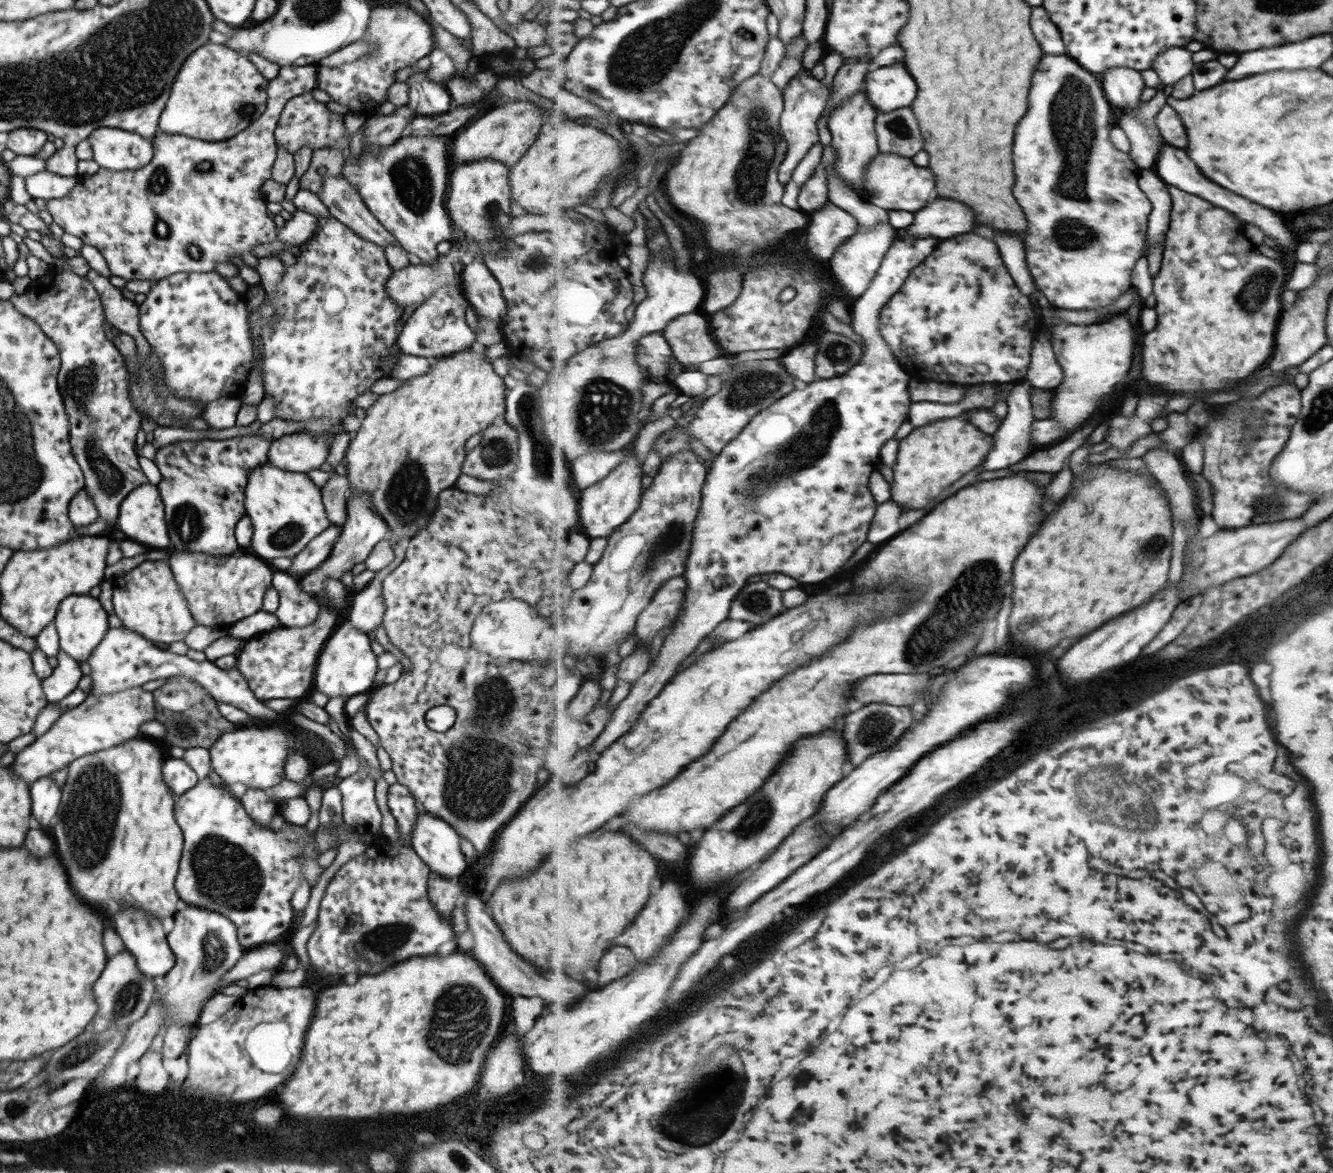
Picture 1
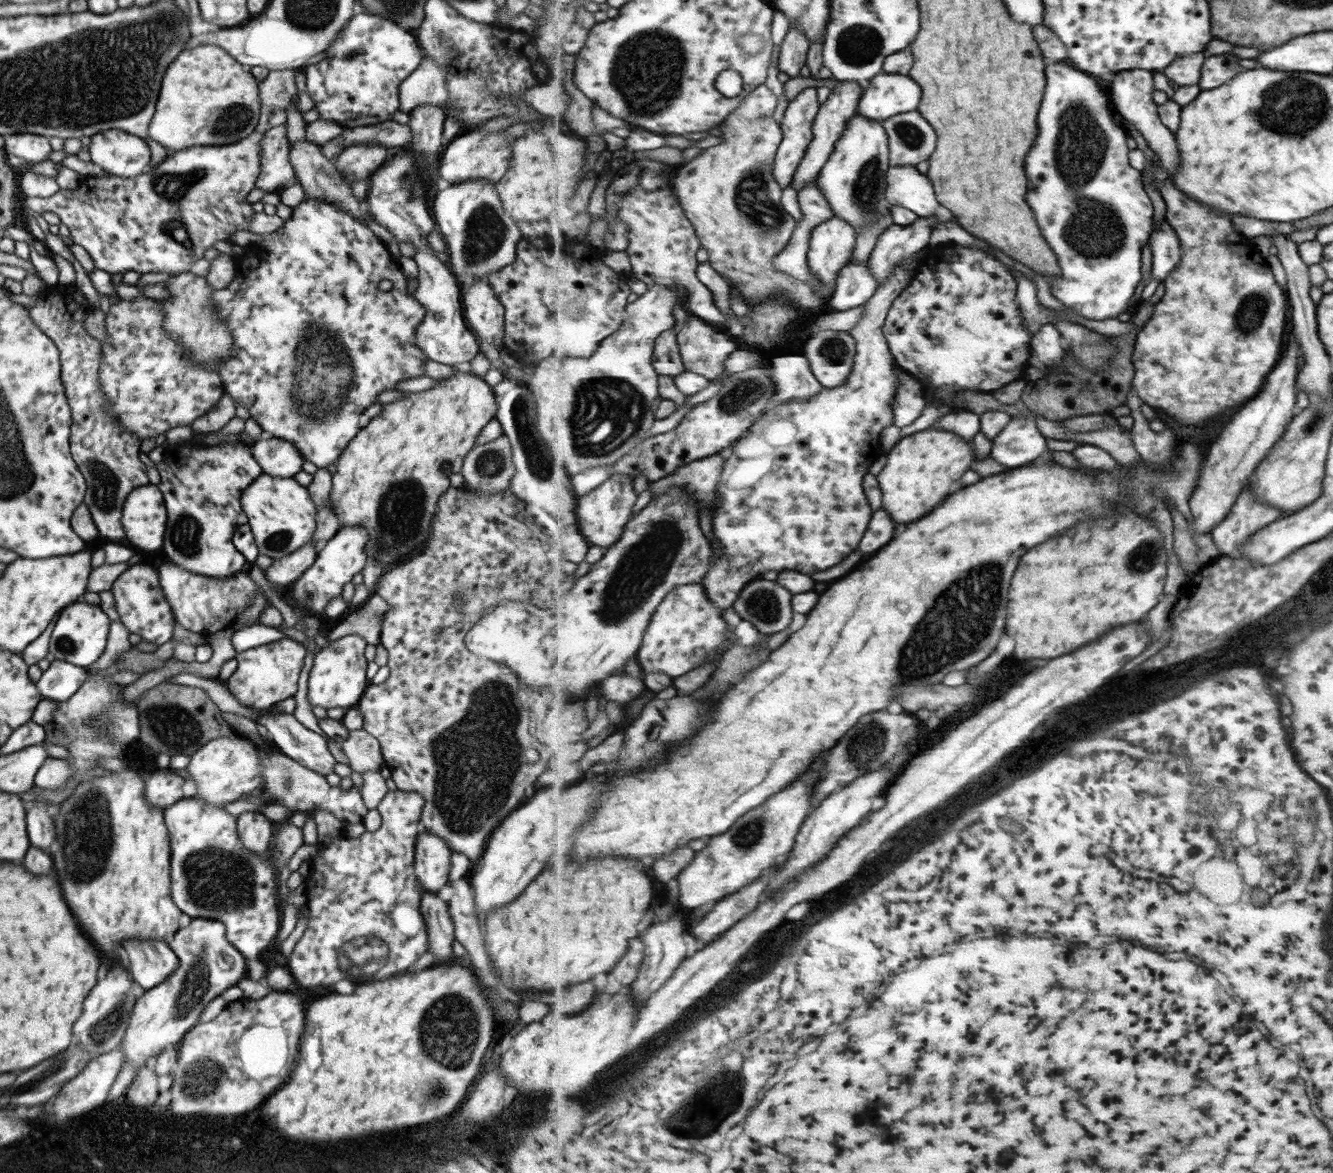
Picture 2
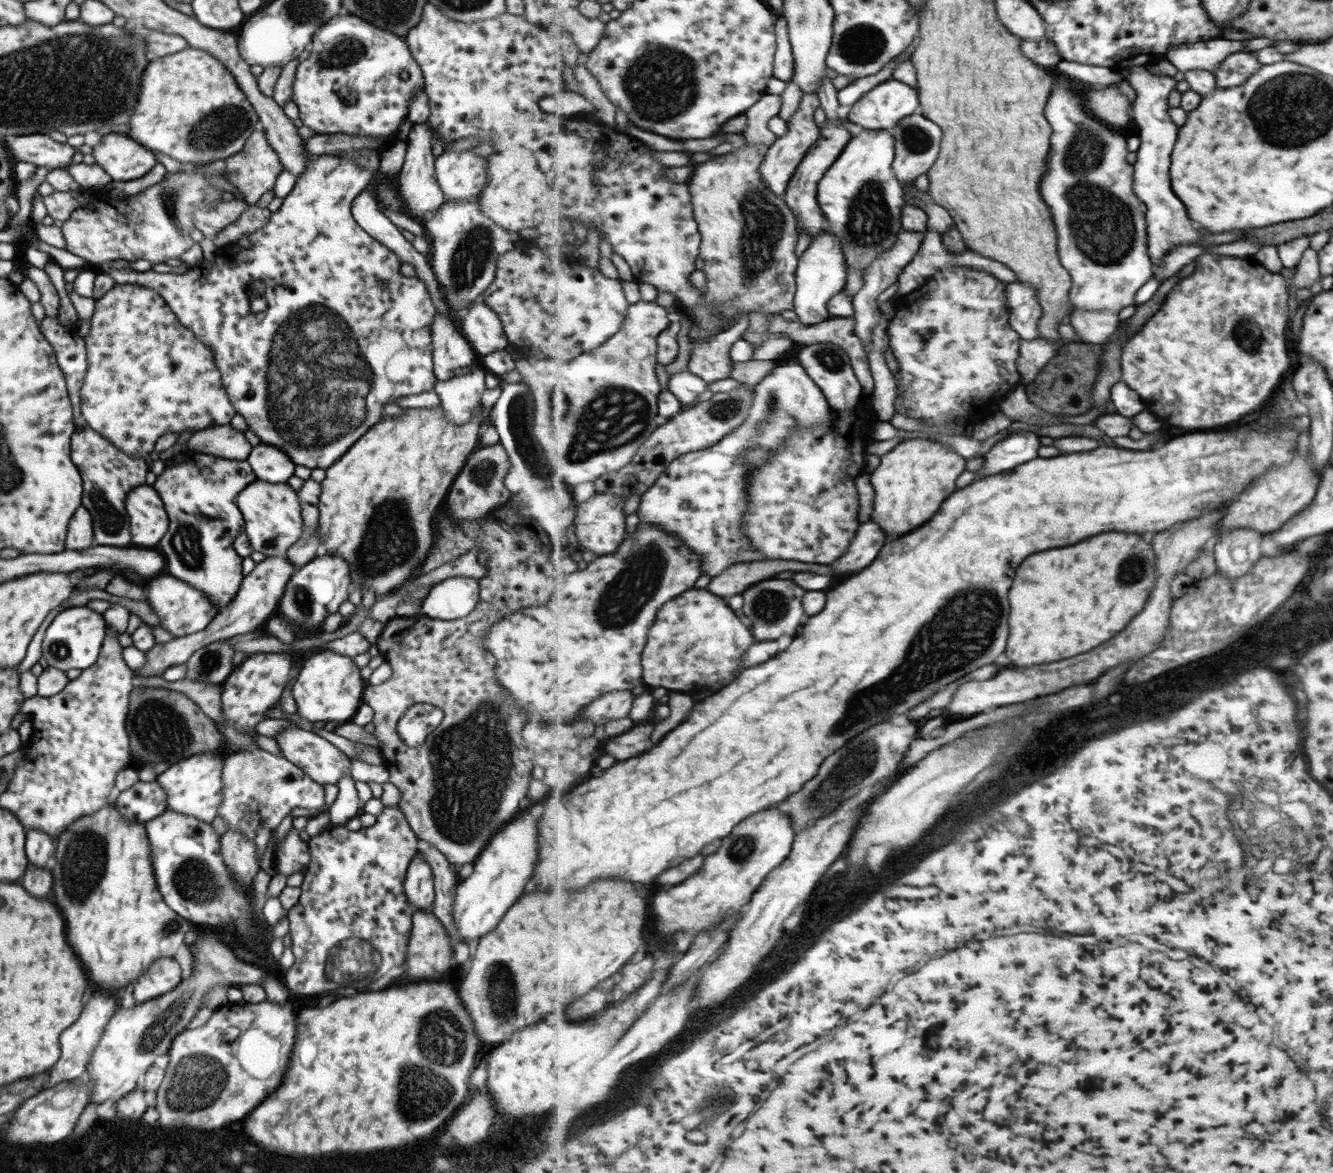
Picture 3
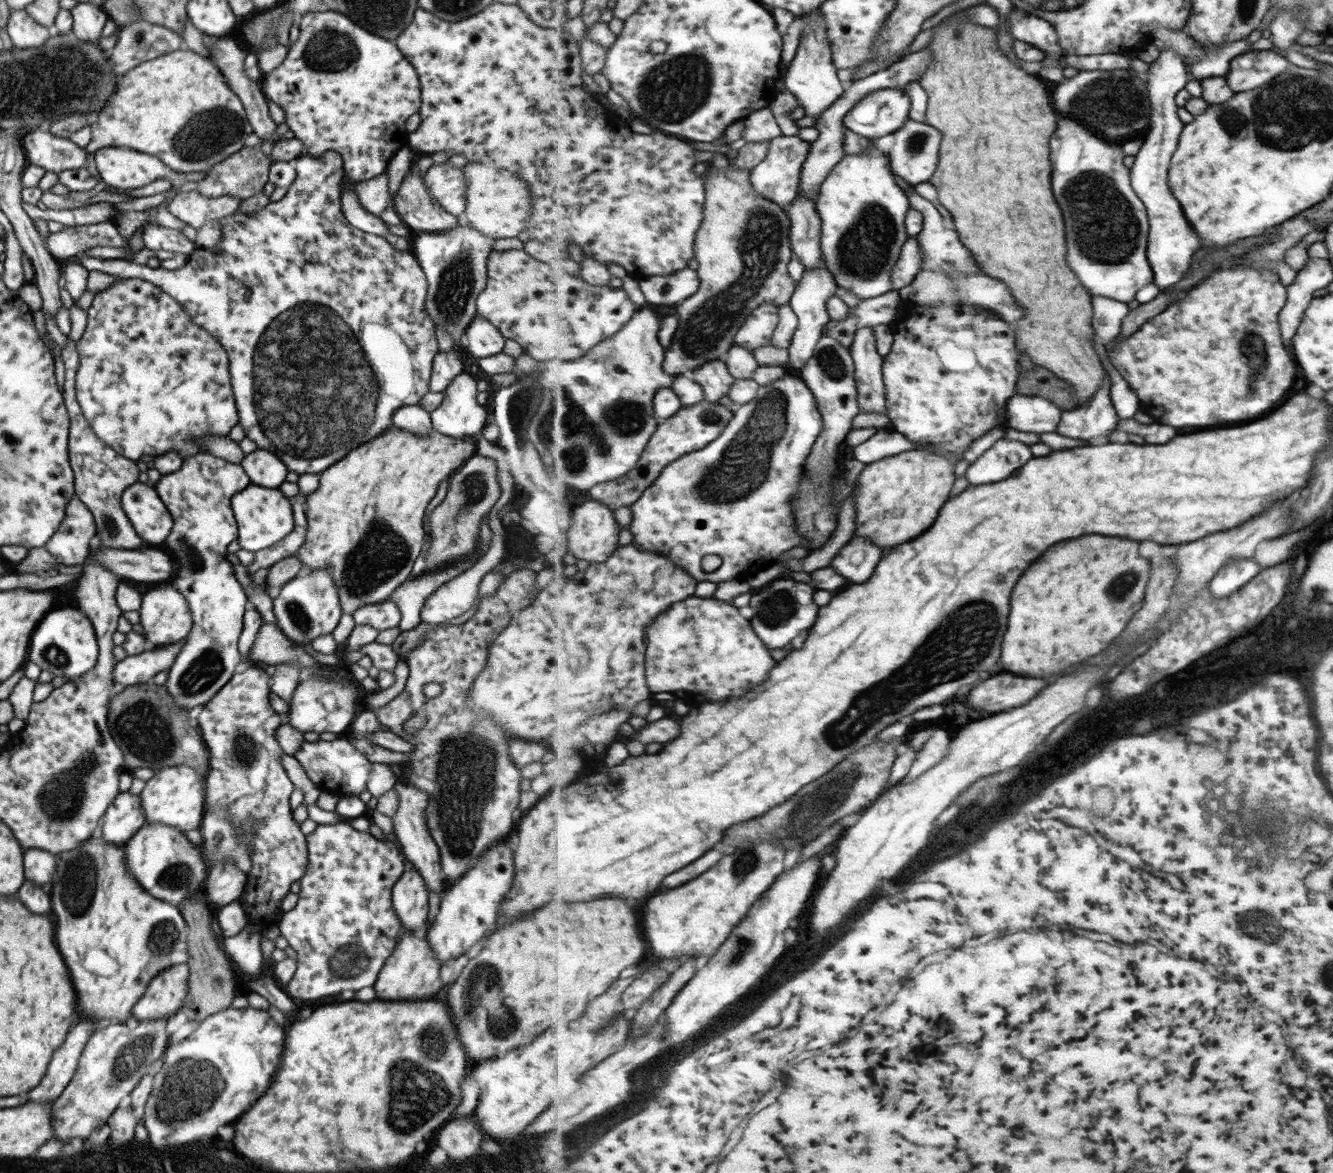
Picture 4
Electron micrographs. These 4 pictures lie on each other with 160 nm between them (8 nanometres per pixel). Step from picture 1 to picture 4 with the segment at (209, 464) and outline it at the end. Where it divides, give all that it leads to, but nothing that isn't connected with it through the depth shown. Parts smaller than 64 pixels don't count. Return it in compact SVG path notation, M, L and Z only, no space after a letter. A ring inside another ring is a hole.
M208 453L185 457L177 471L161 475L153 484L157 496L172 518L171 530L161 546L169 548L165 551L173 562L174 572L170 583L185 598L192 620L191 630L181 650L175 656L173 664L168 668L167 680L163 684L179 708L190 710L199 704L204 706L232 677L233 668L239 662L237 637L241 632L241 616L244 609L249 606L249 602L233 575L233 565L227 561L225 555L227 546L237 536L236 520L230 507L231 497L249 484L249 477L241 466Z

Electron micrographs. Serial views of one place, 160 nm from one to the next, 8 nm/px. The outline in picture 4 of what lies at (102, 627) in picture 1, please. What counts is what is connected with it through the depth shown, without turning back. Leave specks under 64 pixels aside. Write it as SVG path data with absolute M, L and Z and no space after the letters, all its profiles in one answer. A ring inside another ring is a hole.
M54 606L45 613L31 633L27 662L47 670L54 676L66 676L71 681L93 668L98 655L96 636L91 621L77 608Z

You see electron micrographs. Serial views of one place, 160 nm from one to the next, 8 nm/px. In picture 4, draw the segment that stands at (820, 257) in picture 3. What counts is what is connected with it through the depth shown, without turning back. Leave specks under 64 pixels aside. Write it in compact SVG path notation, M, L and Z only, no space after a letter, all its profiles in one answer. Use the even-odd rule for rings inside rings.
M826 262L825 265L821 265L816 269L806 269L804 277L796 285L790 305L798 314L799 324L791 347L788 349L790 351L788 367L790 371L798 373L809 362L809 358L815 354L817 344L823 339L823 330L827 328L827 324L831 321L827 301L836 295L840 287L835 275L828 269Z

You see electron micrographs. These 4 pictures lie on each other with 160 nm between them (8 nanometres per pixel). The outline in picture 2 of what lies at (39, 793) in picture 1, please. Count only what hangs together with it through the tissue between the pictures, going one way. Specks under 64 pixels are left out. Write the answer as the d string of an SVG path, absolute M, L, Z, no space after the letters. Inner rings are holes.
M35 802L24 819L29 846L48 852L55 836L53 812L43 802Z

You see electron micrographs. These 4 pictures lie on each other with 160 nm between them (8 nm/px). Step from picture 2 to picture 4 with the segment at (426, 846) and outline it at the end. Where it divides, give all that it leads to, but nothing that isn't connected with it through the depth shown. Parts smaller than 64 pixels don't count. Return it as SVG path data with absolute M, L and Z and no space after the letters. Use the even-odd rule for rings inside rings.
M404 869L391 889L391 904L400 920L402 931L423 934L427 922L427 888L422 876L413 869Z

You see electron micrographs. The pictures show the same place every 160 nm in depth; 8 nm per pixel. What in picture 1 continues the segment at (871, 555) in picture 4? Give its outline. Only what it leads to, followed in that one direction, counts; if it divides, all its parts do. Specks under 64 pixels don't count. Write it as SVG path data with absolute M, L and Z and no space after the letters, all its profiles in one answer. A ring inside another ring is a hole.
M893 499L878 505L872 528L869 529L868 534L868 540L873 546L877 546L877 544L881 546L887 540L893 540L901 532L901 526L899 526L901 514L903 514L901 506L897 502L893 502Z

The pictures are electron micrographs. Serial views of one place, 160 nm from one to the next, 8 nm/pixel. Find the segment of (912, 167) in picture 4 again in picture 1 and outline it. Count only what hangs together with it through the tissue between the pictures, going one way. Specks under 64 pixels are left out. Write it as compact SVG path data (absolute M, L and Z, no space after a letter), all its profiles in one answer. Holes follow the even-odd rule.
M913 107L879 112L876 124L881 152L913 158L917 152L924 150L927 138L922 135L921 124L917 121Z

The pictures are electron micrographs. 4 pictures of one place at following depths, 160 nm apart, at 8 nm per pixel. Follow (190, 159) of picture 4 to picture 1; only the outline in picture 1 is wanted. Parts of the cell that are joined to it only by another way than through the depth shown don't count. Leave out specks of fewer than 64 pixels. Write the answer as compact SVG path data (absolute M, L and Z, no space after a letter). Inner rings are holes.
M205 44L191 52L158 119L161 133L178 134L197 140L219 142L231 138L259 119L267 100L266 80L242 52L221 44Z

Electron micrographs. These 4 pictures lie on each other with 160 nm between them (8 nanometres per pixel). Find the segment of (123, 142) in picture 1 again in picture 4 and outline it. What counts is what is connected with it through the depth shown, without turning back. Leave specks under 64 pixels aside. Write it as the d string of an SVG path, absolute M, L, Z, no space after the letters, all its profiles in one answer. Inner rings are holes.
M106 146L104 149L96 150L91 154L92 171L97 173L99 180L103 181L106 186L115 189L140 189L142 186L148 185L156 178L169 179L172 186L177 188L187 182L189 178L201 178L201 174L187 174L177 176L175 171L171 170L167 165L161 162L156 156L137 152L125 147Z

